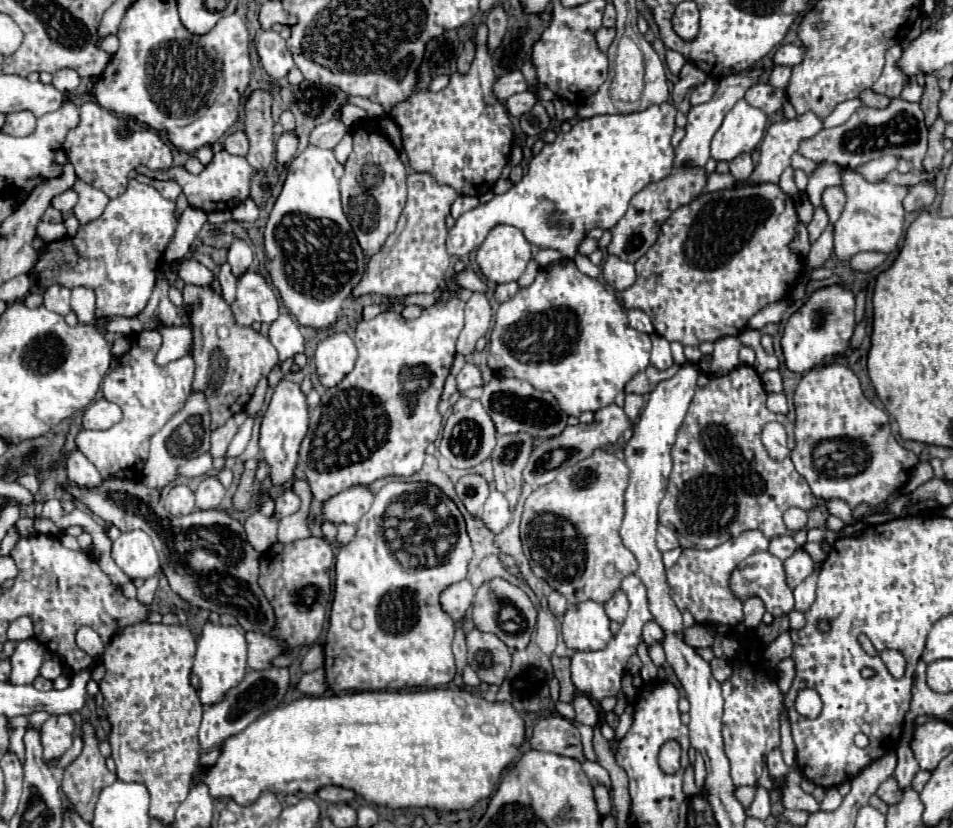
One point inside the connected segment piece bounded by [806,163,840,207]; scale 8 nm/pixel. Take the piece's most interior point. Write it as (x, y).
(828, 174)

